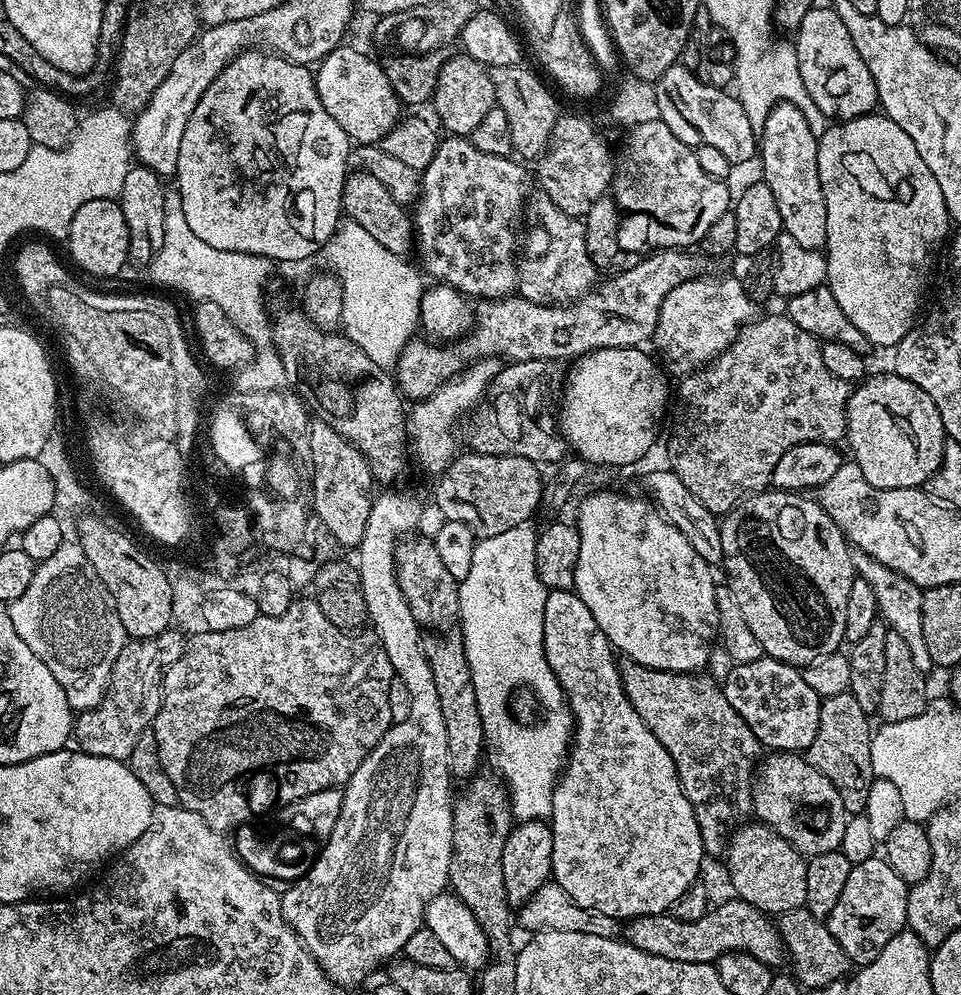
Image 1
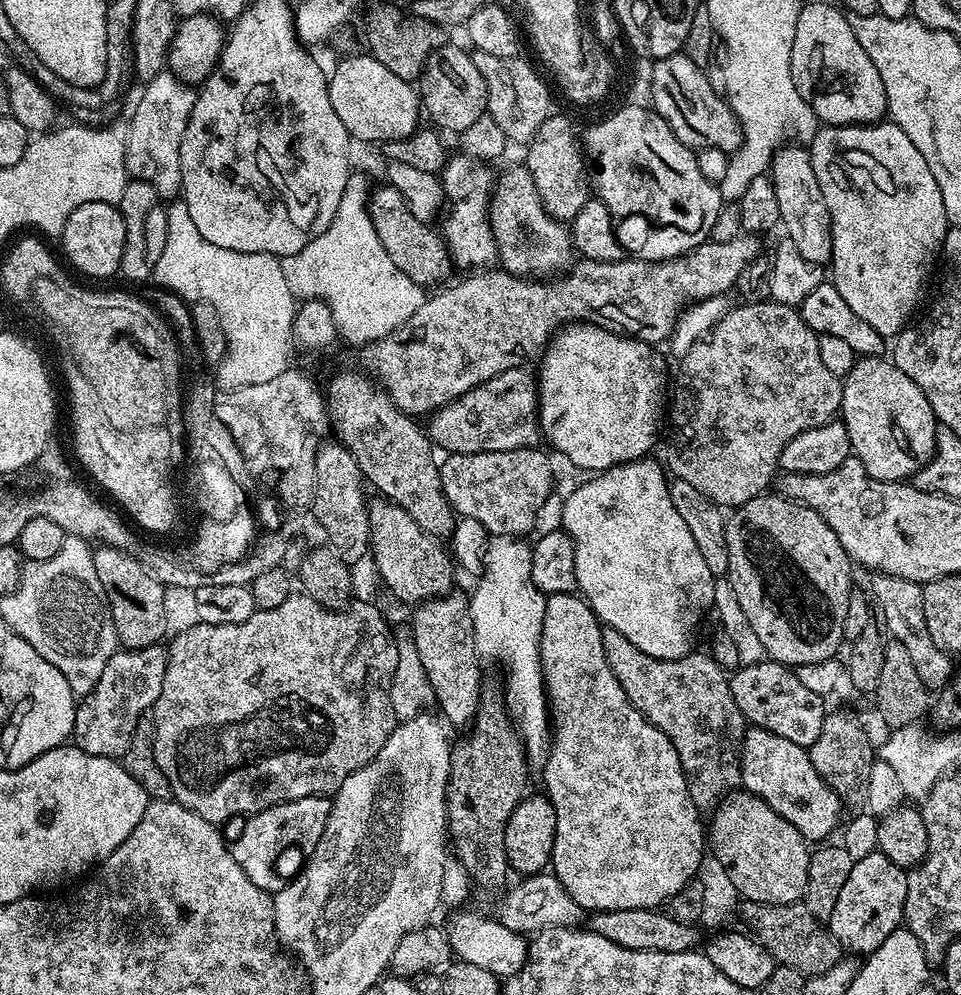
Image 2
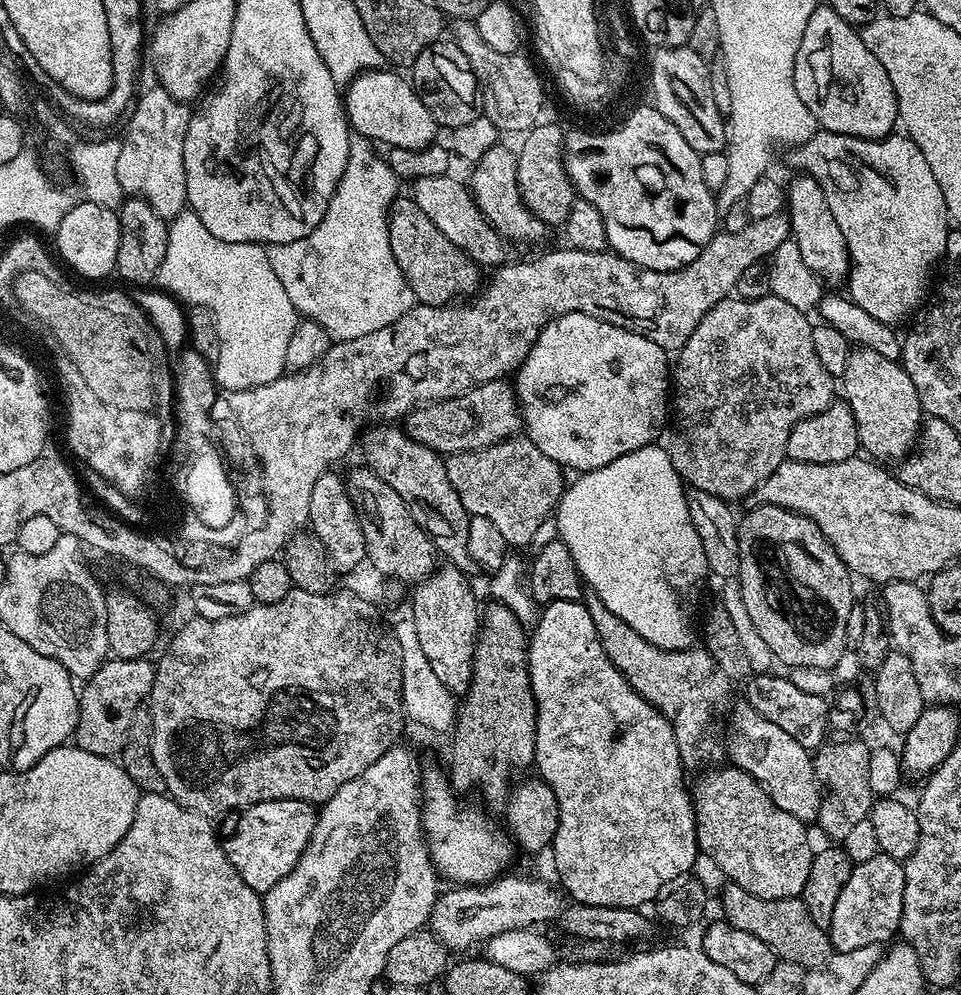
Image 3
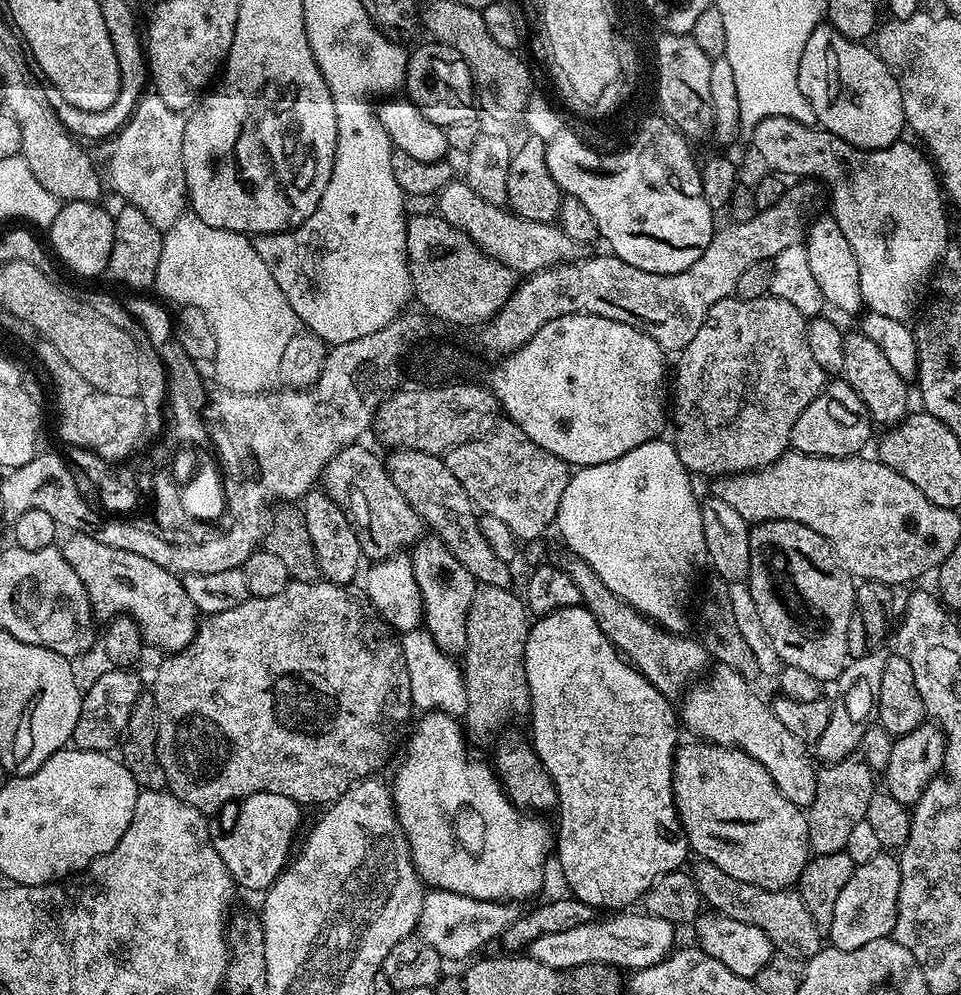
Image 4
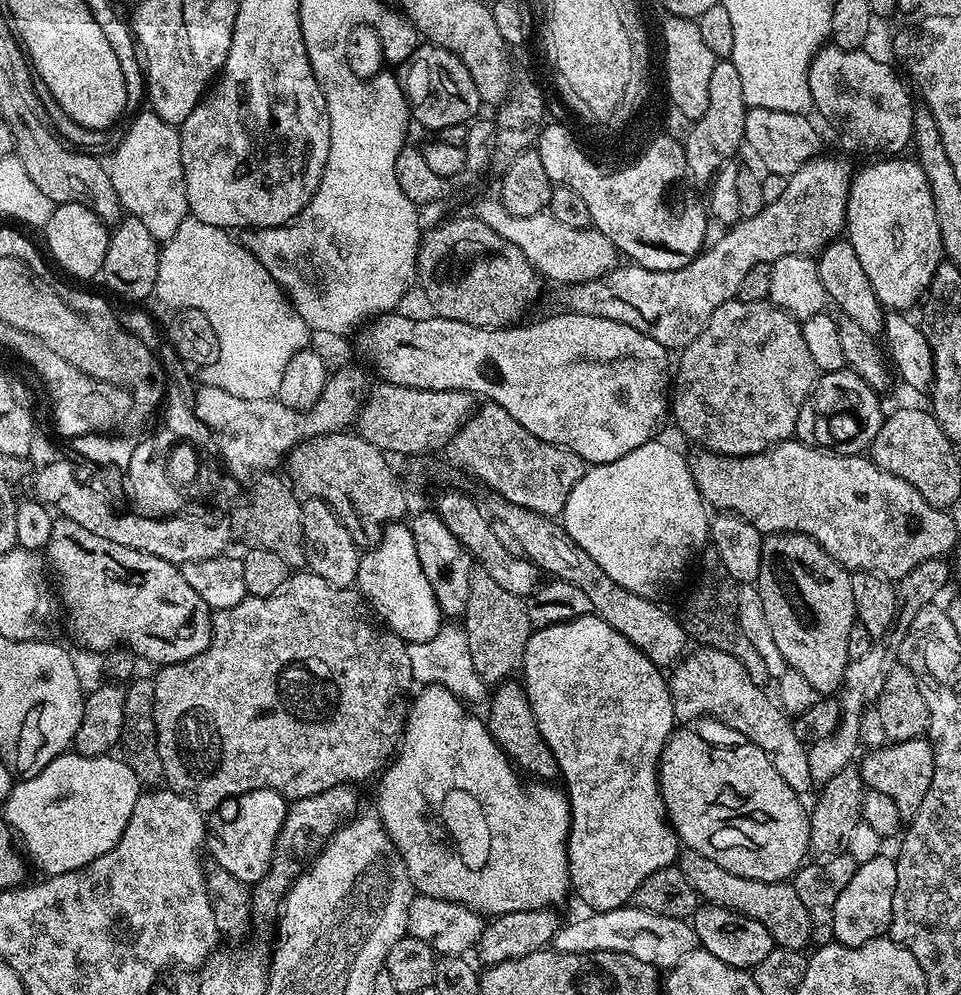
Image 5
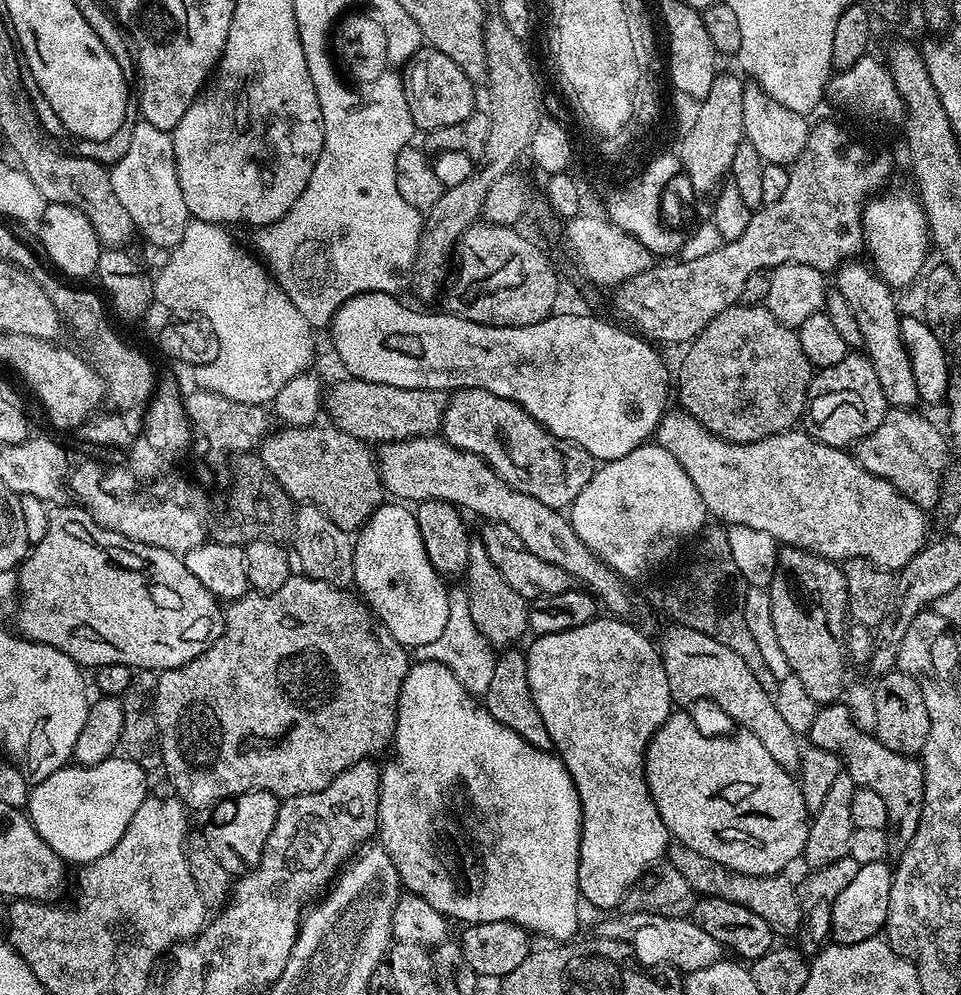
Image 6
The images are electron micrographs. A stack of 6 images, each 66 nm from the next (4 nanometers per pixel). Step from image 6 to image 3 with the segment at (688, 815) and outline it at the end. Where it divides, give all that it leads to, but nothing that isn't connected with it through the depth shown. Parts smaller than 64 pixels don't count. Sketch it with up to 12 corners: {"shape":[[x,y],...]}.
{"shape":[[735,766],[690,788],[696,847],[758,898],[797,898],[805,821]]}

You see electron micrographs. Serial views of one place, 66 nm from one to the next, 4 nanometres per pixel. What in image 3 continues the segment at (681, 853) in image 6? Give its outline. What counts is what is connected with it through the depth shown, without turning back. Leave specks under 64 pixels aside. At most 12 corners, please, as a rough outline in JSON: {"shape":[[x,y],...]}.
{"shape":[[728,882],[723,919],[777,960],[811,970],[833,955],[803,899],[758,898]]}

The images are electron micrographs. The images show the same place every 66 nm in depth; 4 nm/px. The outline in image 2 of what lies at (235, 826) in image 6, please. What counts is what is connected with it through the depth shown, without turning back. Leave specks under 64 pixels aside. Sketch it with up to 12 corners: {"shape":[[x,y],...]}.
{"shape":[[285,800],[243,821],[234,862],[270,894],[275,869],[296,845],[318,846],[332,801]]}

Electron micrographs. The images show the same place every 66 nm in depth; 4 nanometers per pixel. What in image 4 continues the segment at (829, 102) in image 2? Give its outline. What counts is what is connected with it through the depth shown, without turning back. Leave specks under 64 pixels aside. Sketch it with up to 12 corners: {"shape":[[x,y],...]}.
{"shape":[[827,22],[798,86],[816,124],[873,152],[906,132],[896,76]]}

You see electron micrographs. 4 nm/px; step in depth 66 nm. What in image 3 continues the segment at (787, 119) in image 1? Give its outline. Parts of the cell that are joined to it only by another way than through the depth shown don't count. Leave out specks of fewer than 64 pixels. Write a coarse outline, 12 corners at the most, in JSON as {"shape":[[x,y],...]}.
{"shape":[[818,182],[786,184],[786,215],[806,266],[843,285],[852,259]]}

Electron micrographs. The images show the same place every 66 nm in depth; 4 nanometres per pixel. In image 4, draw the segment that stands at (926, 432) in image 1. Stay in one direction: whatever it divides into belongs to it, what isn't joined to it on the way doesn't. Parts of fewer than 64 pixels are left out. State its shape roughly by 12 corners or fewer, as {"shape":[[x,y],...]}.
{"shape":[[849,331],[842,379],[873,421],[909,415],[909,385],[865,332]]}

